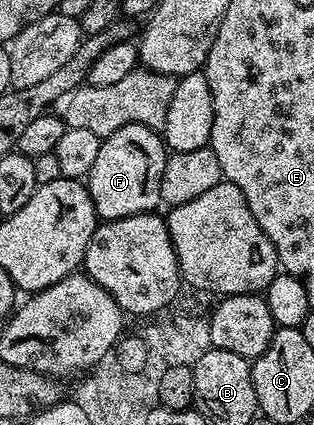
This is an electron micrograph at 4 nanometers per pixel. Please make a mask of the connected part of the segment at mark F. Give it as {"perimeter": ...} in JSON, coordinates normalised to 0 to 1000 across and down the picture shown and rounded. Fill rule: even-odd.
{"perimeter":[[[452,289],[376,299],[376,308],[328,325],[299,372],[299,393],[287,393],[274,419],[309,513],[334,522],[487,499],[513,480],[516,402],[529,393],[535,362],[519,320]]]}

